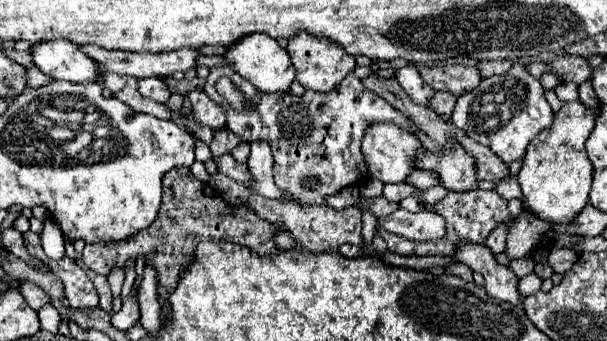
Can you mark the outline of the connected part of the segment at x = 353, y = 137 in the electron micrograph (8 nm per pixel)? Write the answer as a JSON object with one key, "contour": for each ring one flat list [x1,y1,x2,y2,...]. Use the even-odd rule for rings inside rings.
{"contour":[[228,66,212,68,210,76,206,78,204,92,212,96,214,102,224,104,228,112,228,124,226,128,238,134,244,142,254,140,268,140,274,152,274,180,276,186,286,190,296,202,300,204,324,204,324,198,330,194,340,192,346,186,364,184,370,180,368,166,360,152,360,142,366,132,366,126,378,120,392,120,400,128,414,132,416,128,408,122,408,118,392,108,386,100,370,92,362,86,362,82,350,72,344,82,340,82,340,88,334,88,332,92,312,92,308,90,304,96,292,96,292,94,262,94,258,104,250,108,248,112,234,110,226,98,222,98,216,90,218,78,230,78,234,86,238,86,244,92,246,100,252,100,254,94,258,94,252,84,246,84,240,76,236,76],[304,178,316,178,320,184,312,190,306,188]]}

